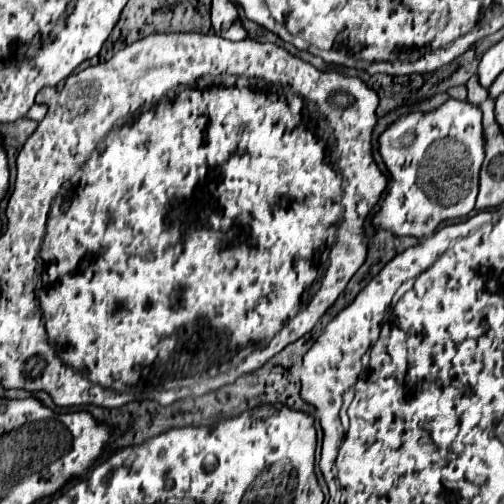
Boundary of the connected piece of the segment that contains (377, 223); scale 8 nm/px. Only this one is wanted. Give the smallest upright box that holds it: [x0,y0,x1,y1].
[372,98,486,240]

